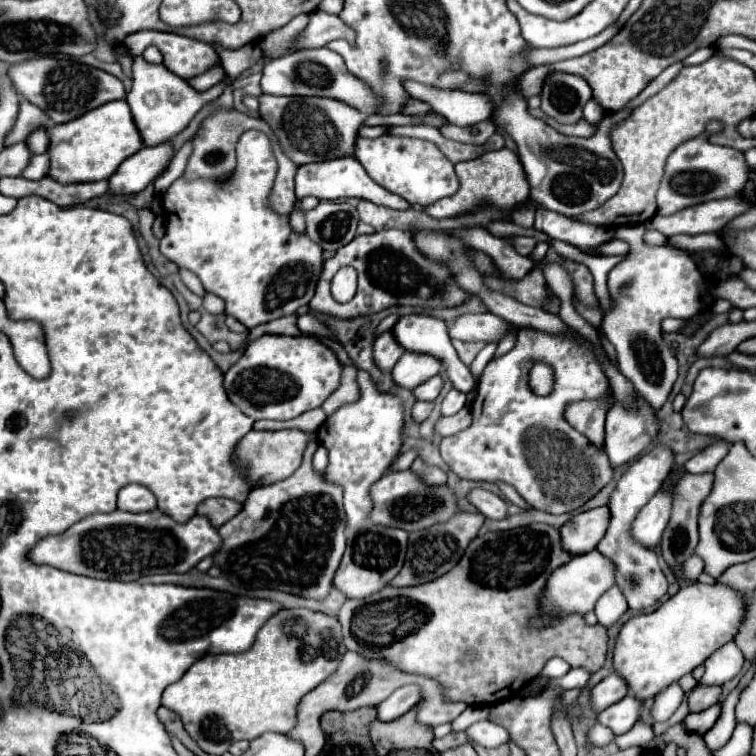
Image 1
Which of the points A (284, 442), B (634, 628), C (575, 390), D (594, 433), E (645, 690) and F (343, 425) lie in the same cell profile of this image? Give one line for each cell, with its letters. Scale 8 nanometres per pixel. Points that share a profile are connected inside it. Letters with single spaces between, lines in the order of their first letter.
A
B E
C
D
F

